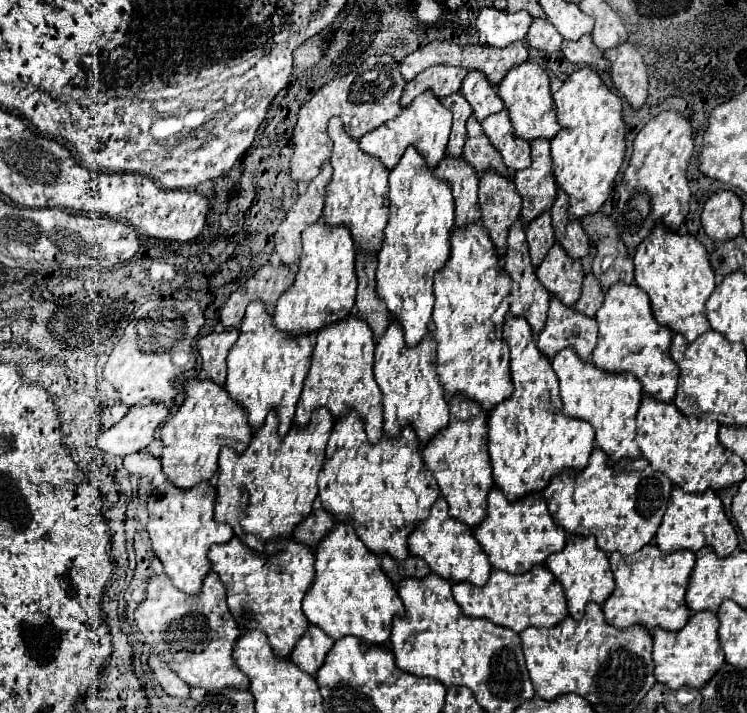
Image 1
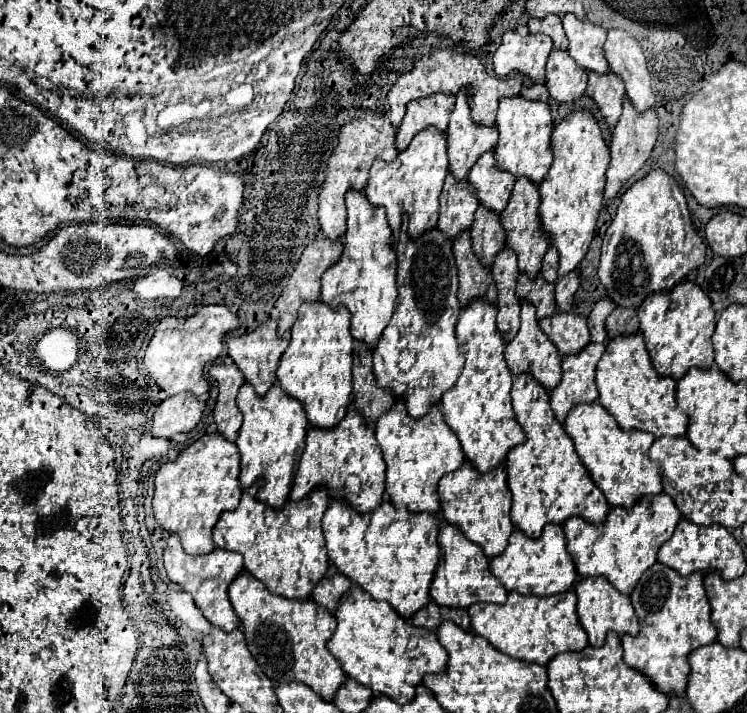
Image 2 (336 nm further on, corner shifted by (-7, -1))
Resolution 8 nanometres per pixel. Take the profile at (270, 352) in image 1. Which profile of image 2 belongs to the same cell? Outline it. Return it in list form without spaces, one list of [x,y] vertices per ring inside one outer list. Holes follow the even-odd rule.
[[[244,383],[238,395],[238,409],[244,415],[244,423],[236,439],[236,447],[240,453],[240,487],[248,489],[258,479],[262,479],[264,483],[258,489],[256,499],[266,503],[268,507],[280,509],[288,501],[288,493],[296,473],[296,463],[300,461],[304,451],[308,421],[302,411],[302,403],[284,395],[278,383],[264,397],[258,397],[254,393],[254,387]]]

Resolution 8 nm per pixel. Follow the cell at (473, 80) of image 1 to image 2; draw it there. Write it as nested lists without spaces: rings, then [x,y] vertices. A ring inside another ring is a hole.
[[[468,95],[456,97],[456,107],[450,115],[450,125],[446,131],[450,173],[456,181],[466,179],[472,165],[480,155],[492,151],[496,145],[496,127],[476,127],[468,115]]]

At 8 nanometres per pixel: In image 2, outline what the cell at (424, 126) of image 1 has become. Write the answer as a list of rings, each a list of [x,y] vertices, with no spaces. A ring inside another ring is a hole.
[[[436,129],[420,131],[410,141],[408,149],[402,151],[392,163],[384,163],[382,159],[376,159],[364,195],[374,207],[386,209],[386,219],[388,225],[392,227],[392,243],[398,241],[402,215],[408,215],[410,219],[408,235],[412,235],[412,239],[418,239],[420,235],[436,227],[438,197],[442,193],[446,175],[448,175],[448,159],[444,151],[444,135],[440,135],[440,131]]]

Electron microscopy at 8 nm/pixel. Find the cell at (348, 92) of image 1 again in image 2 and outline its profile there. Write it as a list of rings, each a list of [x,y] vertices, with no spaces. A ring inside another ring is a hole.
[[[364,111],[358,119],[354,119],[350,125],[340,129],[338,145],[336,145],[332,157],[328,159],[326,183],[320,193],[320,211],[318,211],[322,233],[330,241],[340,241],[346,233],[346,227],[344,227],[344,213],[346,213],[344,195],[346,195],[346,191],[350,191],[350,189],[364,191],[364,187],[368,185],[368,179],[370,179],[370,167],[372,167],[374,159],[380,157],[382,161],[390,163],[396,159],[396,155],[398,155],[398,151],[394,147],[394,129],[390,127],[386,113],[378,115],[374,111]]]

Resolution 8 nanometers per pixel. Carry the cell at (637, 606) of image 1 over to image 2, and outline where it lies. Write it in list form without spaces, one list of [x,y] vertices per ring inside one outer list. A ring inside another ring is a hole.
[[[654,563],[654,567],[640,577],[630,599],[640,621],[640,635],[636,635],[636,639],[622,635],[624,663],[646,675],[660,693],[686,697],[690,675],[688,655],[702,645],[714,643],[718,637],[710,621],[710,603],[702,585],[702,575],[680,577],[670,567]]]

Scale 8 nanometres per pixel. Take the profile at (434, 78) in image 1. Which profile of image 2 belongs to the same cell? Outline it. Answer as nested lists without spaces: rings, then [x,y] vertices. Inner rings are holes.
[[[432,95],[428,99],[408,103],[404,121],[396,133],[396,149],[404,151],[412,137],[426,127],[436,127],[440,133],[446,133],[448,119],[454,109],[454,99],[456,97],[452,95]]]

